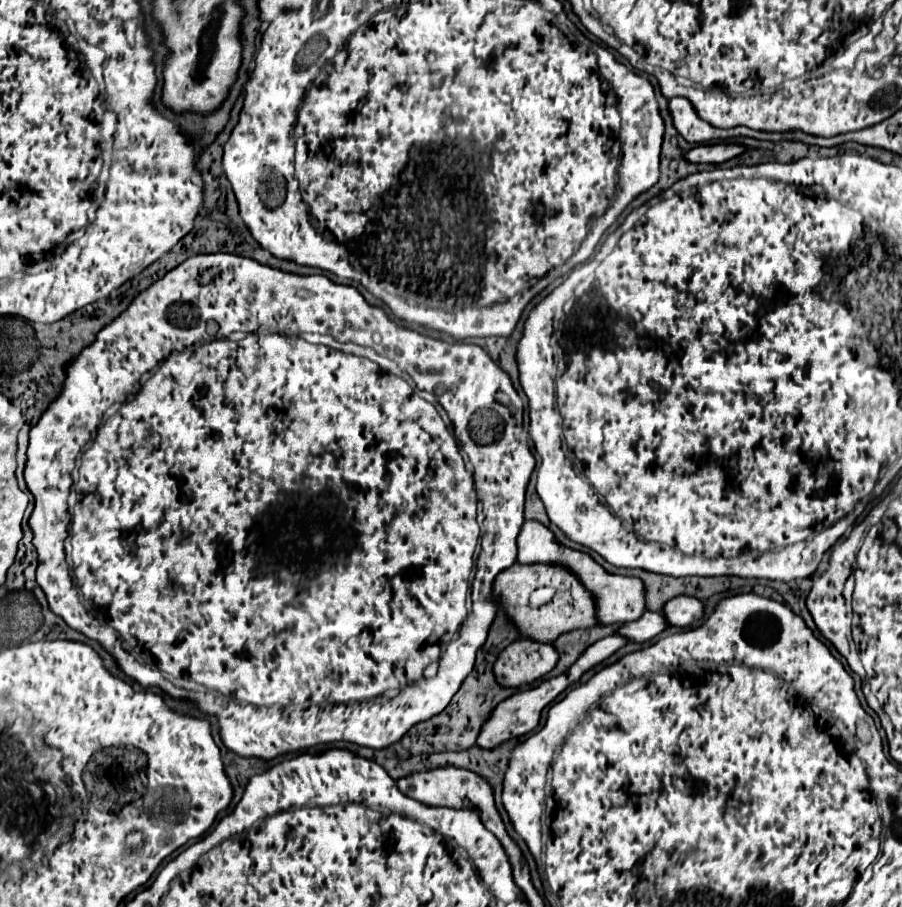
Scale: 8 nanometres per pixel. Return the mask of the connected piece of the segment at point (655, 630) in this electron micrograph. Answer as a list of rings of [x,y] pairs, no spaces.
[[[646,611],[640,619],[636,619],[632,623],[626,623],[618,633],[628,637],[630,641],[644,643],[644,641],[650,641],[650,639],[658,637],[668,627],[670,627],[668,619],[662,615],[662,611]]]

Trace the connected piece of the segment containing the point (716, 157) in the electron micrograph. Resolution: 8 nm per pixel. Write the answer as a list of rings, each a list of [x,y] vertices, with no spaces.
[[[718,143],[718,145],[698,145],[686,153],[686,159],[692,163],[724,163],[744,151],[744,145],[738,143]]]

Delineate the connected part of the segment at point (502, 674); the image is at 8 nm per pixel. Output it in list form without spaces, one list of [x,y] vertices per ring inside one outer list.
[[[518,639],[498,655],[494,673],[502,687],[522,687],[550,673],[558,659],[560,653],[554,643]]]

